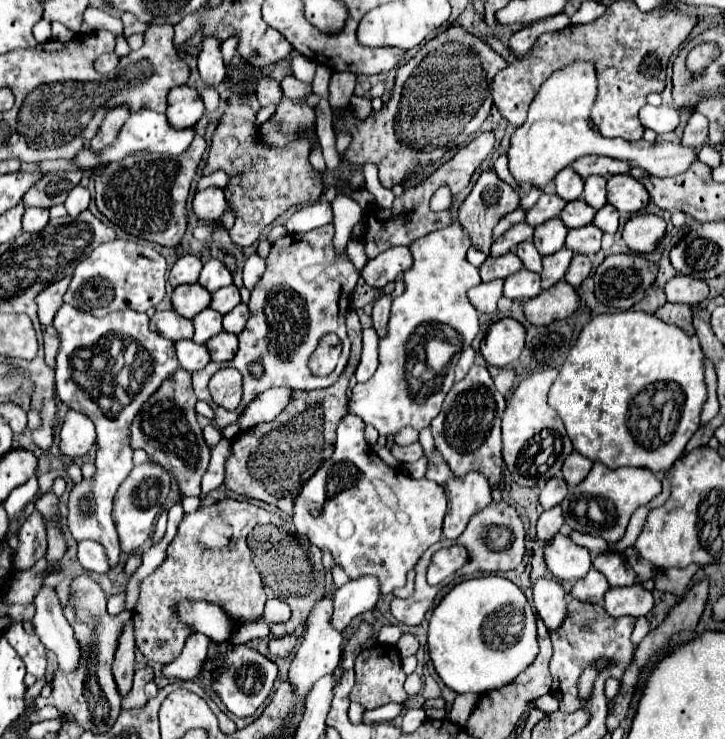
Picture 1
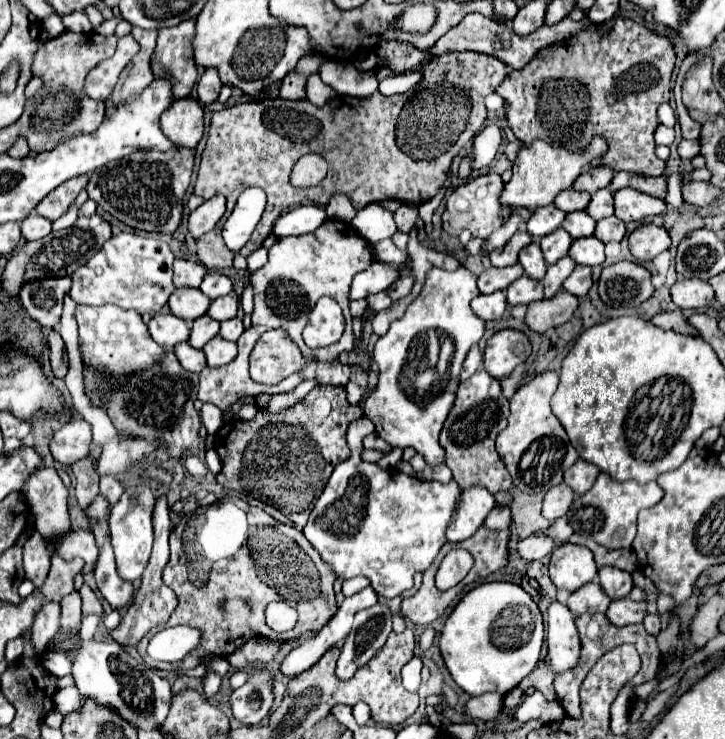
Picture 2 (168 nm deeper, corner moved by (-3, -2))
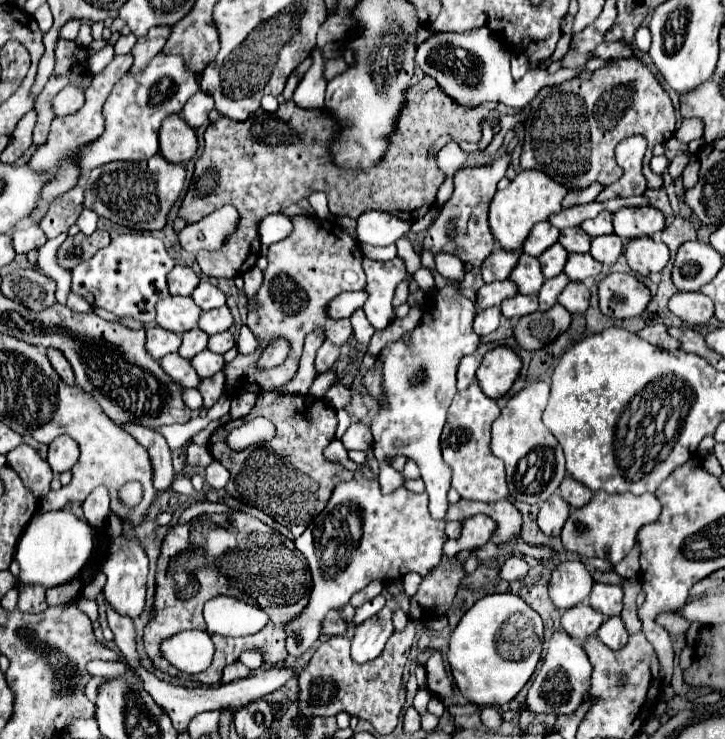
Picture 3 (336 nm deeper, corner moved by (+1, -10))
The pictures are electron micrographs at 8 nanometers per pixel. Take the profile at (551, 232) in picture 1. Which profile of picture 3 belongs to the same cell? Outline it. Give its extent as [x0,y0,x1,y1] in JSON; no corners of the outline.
[539,242,567,278]

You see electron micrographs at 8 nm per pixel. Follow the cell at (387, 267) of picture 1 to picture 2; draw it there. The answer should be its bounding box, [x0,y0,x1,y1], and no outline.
[351,262,403,300]

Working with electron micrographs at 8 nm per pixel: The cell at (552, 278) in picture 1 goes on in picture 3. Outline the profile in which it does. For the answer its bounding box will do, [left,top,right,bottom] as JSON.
[539,272,569,312]

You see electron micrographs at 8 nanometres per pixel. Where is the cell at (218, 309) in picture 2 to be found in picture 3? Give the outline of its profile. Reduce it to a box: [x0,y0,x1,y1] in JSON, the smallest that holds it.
[199,306,233,336]

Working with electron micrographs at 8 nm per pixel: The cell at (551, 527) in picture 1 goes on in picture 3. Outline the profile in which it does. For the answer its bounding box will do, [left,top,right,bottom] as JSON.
[499,556,529,582]

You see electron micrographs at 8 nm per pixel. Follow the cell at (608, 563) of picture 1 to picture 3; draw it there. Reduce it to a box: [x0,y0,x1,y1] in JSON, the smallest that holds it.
[589,584,623,616]

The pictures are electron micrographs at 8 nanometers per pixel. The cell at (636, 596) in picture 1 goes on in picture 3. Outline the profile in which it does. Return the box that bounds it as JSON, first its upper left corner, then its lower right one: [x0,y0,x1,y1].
[597,618,627,650]

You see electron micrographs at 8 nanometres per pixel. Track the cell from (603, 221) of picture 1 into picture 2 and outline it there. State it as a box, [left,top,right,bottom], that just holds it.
[595,216,625,242]

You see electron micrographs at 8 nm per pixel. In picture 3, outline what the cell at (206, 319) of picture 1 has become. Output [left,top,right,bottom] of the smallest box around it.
[179,328,209,360]

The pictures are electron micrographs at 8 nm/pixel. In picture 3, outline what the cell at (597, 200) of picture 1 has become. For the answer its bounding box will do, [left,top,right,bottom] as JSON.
[581,212,613,238]

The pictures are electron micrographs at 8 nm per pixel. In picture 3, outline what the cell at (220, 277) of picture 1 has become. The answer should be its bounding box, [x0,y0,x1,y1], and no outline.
[191,282,225,310]

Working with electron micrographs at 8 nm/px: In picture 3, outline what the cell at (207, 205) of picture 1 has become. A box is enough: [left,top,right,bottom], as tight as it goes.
[179,206,239,254]

